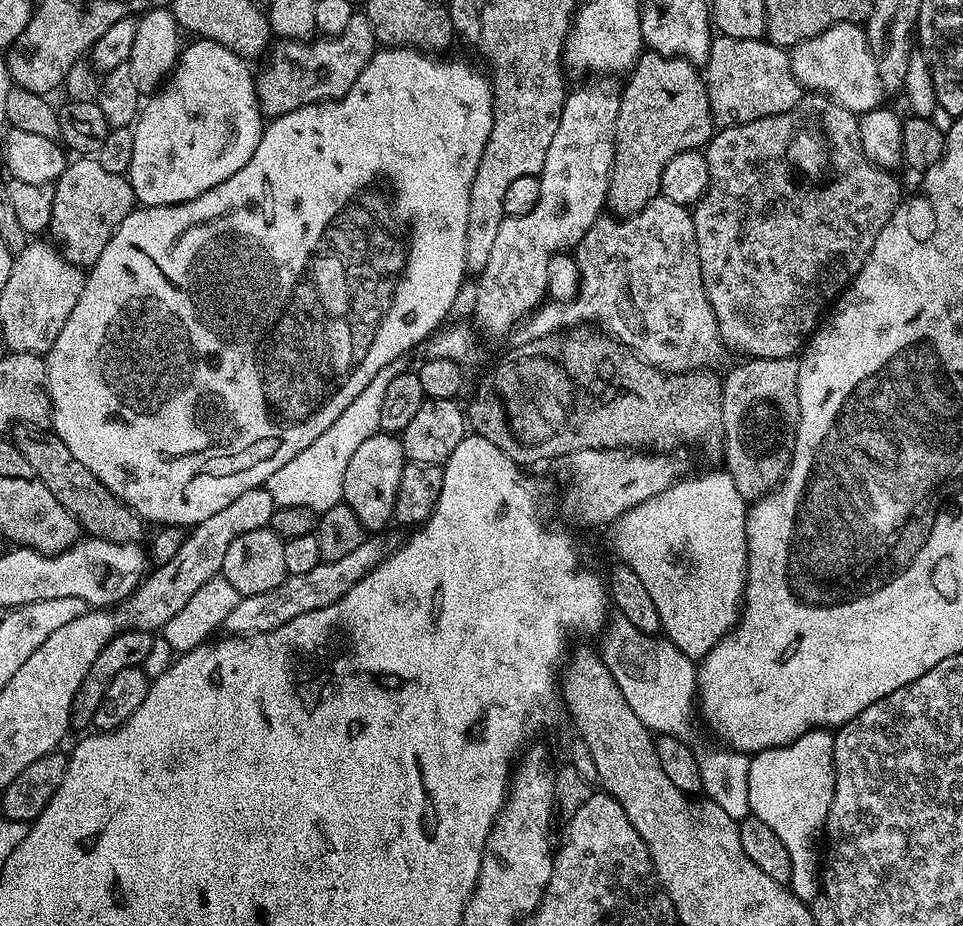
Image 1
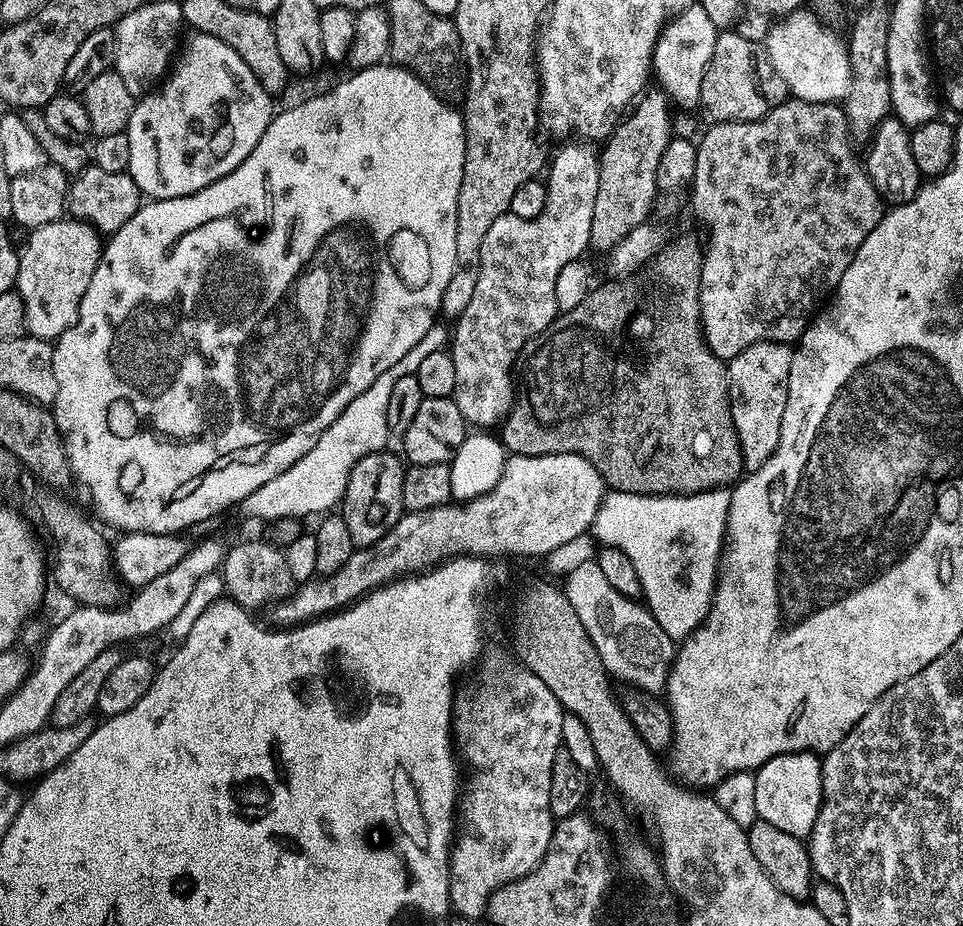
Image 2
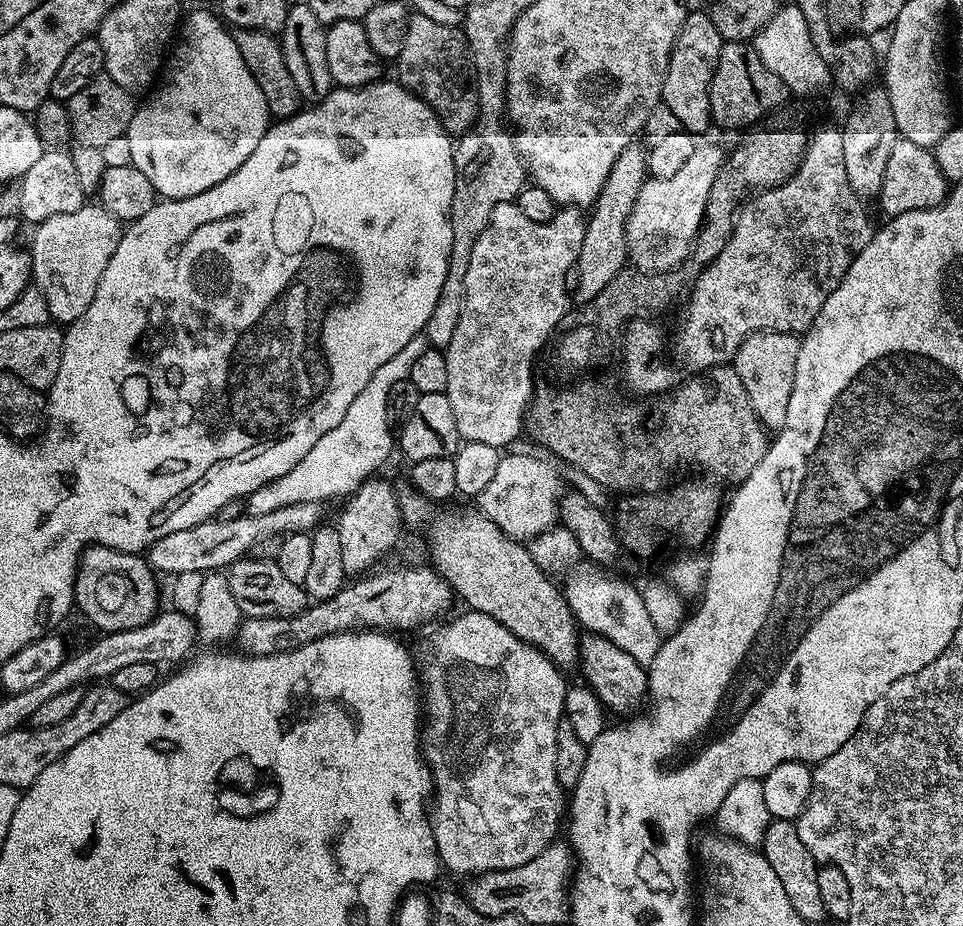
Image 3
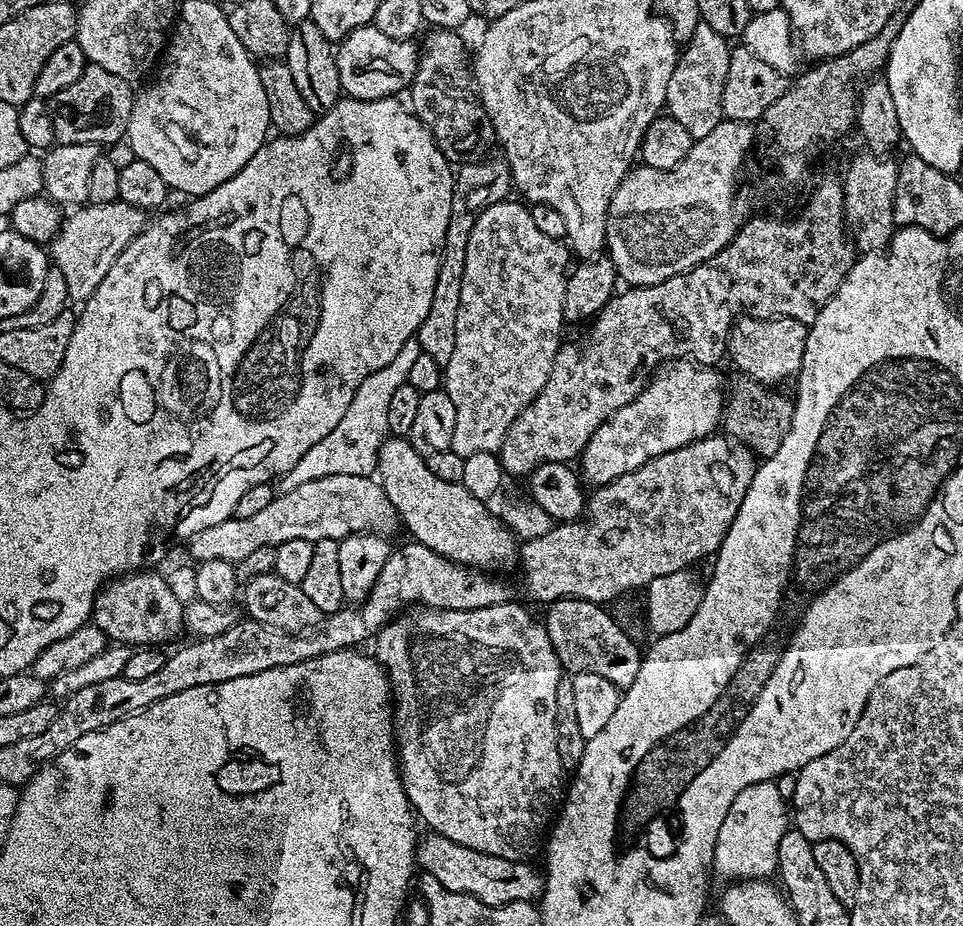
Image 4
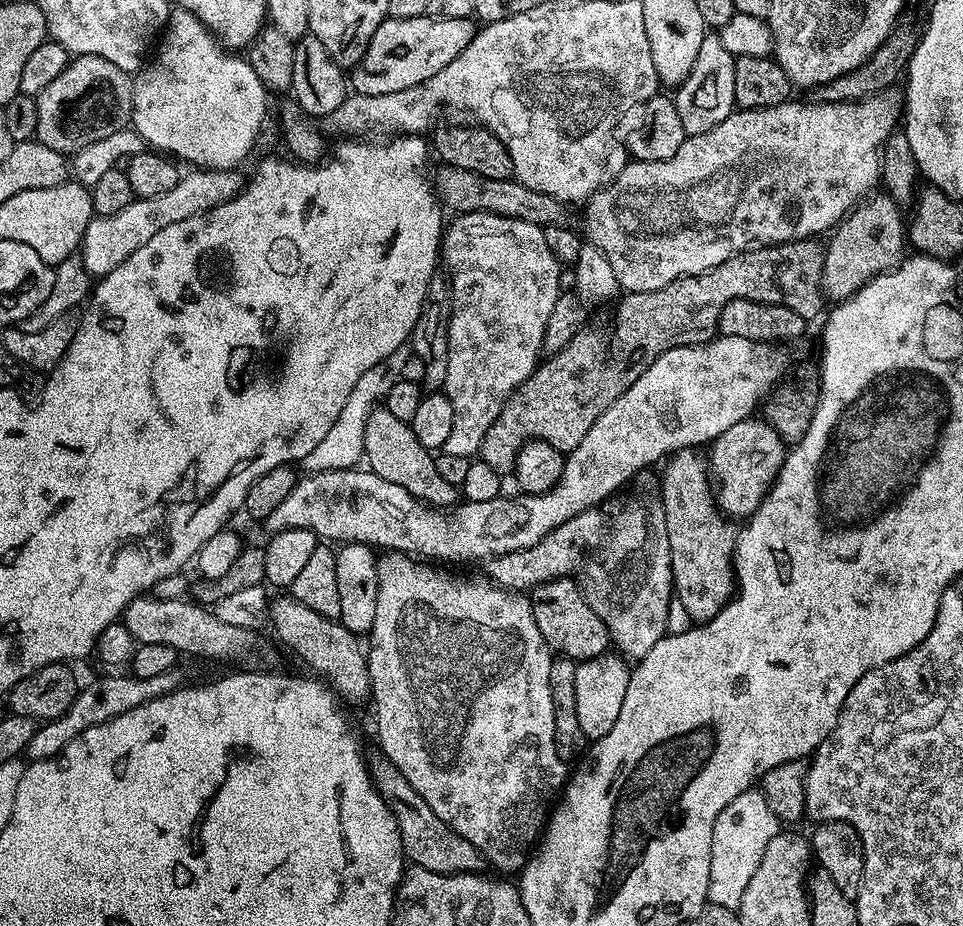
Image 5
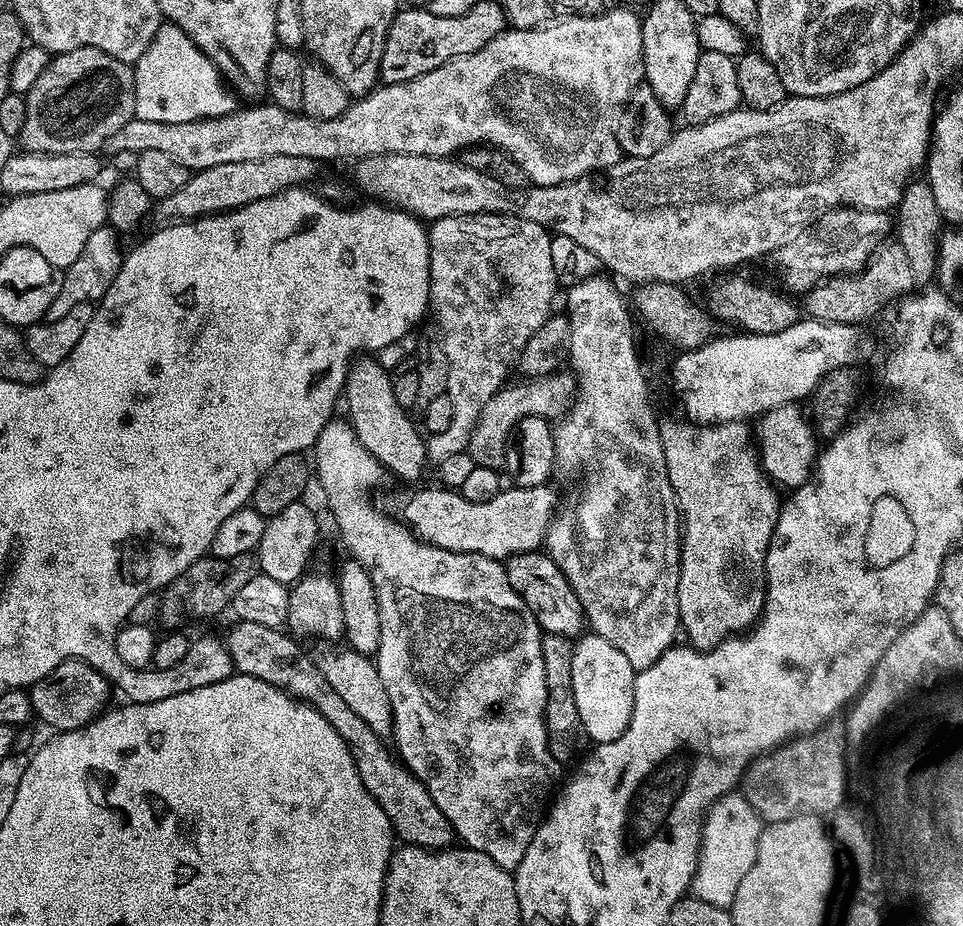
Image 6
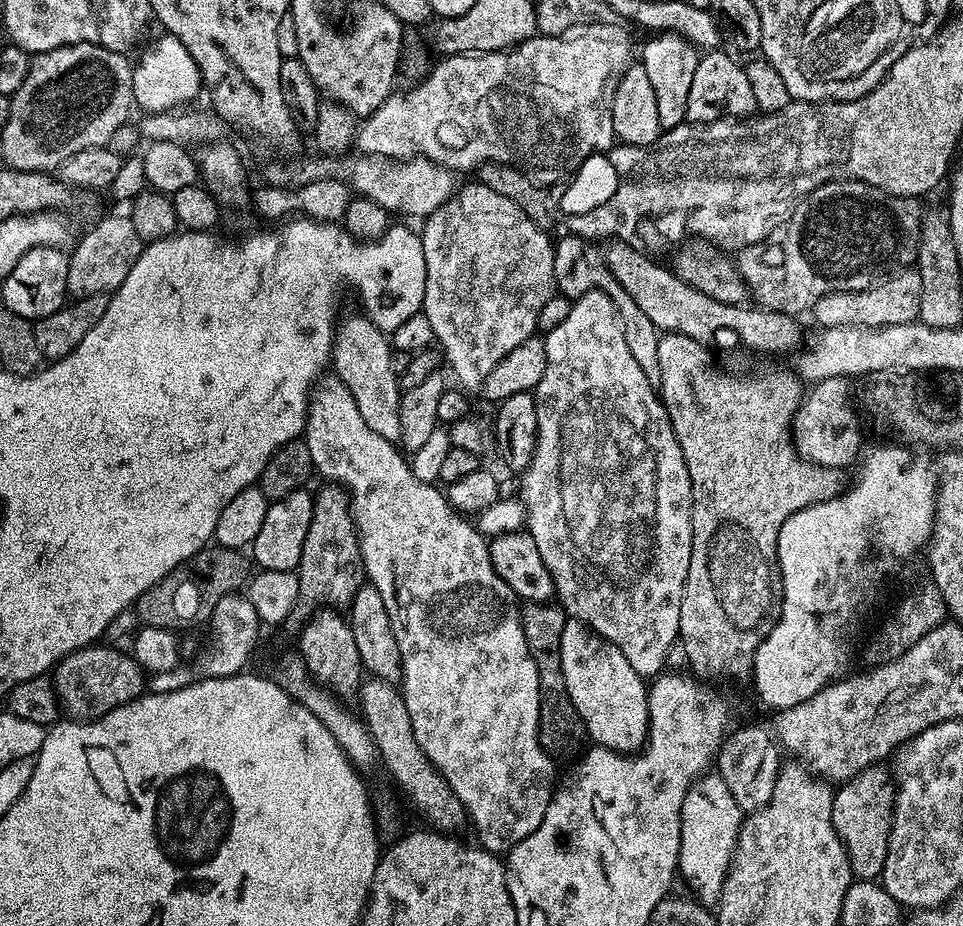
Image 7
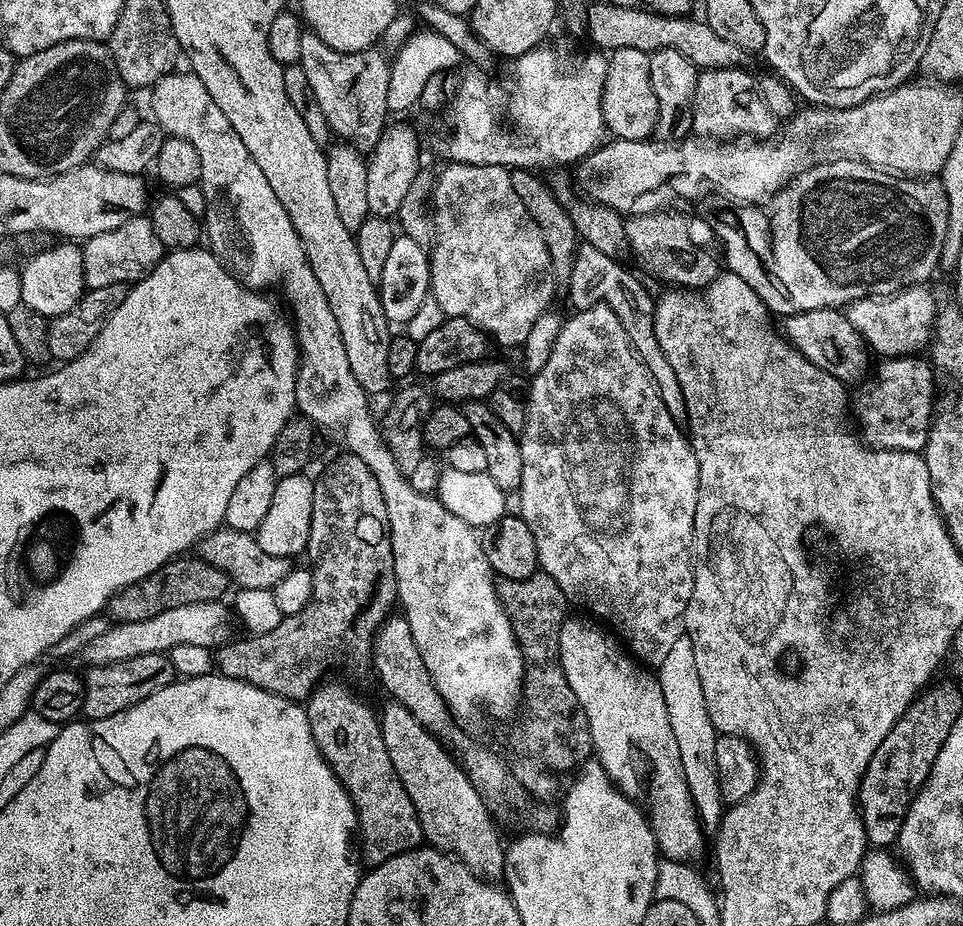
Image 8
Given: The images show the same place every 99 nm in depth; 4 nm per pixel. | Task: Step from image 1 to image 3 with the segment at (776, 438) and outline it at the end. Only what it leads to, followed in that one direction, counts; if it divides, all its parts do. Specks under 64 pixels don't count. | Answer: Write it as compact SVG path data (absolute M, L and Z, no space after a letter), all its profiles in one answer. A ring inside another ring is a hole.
M755 332L736 351L734 367L746 390L748 407L768 430L779 430L786 422L790 394L794 390L794 366L798 362L801 337L795 332Z

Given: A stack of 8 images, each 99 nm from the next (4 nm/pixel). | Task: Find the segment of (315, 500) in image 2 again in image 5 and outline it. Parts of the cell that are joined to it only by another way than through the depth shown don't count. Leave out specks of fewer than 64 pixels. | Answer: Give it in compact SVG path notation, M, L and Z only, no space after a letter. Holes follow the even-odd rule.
M411 343L398 346L398 350L394 350L394 354L382 358L382 362L378 362L378 366L370 366L370 370L366 370L366 374L362 374L362 378L358 378L356 391L350 394L350 398L346 398L346 406L342 406L342 411L338 413L334 426L330 426L329 433L318 442L318 445L302 462L305 471L313 473L324 472L326 469L351 468L361 461L364 453L366 418L377 405L378 398L383 398L393 382L400 379L402 366L411 354L413 354Z

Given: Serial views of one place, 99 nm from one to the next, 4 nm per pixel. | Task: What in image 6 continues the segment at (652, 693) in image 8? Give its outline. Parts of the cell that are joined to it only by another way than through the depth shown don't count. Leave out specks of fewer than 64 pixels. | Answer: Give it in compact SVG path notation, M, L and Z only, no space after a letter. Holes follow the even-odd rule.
M589 631L581 635L572 645L570 678L574 690L574 703L578 705L578 715L586 730L589 741L603 742L618 738L630 722L634 708L634 682L637 669L630 666L626 654L618 646L610 646L606 638Z

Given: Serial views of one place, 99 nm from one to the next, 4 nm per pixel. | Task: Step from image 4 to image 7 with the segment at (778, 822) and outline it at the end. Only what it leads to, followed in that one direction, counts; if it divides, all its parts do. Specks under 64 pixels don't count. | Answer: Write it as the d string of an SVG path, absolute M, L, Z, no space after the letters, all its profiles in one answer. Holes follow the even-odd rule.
M715 770L695 780L690 790L686 790L686 798L682 798L678 876L688 883L689 890L693 892L689 893L705 906L715 905L720 899L745 815L738 802L734 802L730 786L726 786Z

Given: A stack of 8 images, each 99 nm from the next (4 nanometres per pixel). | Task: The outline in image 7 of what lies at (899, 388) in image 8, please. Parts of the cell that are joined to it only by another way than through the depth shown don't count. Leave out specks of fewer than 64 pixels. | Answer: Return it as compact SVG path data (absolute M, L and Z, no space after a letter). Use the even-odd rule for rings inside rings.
M835 376L817 380L805 391L804 399L792 417L792 442L796 445L796 454L800 459L840 470L843 464L850 463L852 459L855 461L861 455L860 420L852 409L854 388L852 392L848 384L851 384L849 377Z

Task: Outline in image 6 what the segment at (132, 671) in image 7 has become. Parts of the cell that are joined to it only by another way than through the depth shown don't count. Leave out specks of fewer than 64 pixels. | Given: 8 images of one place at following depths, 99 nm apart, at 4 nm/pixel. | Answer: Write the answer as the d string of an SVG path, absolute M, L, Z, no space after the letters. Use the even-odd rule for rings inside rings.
M67 660L46 678L42 678L37 684L33 684L30 689L32 698L32 711L35 719L41 720L44 724L49 724L56 732L69 732L84 728L105 711L104 703L108 700L110 685L105 676L94 668L91 662L86 660Z

